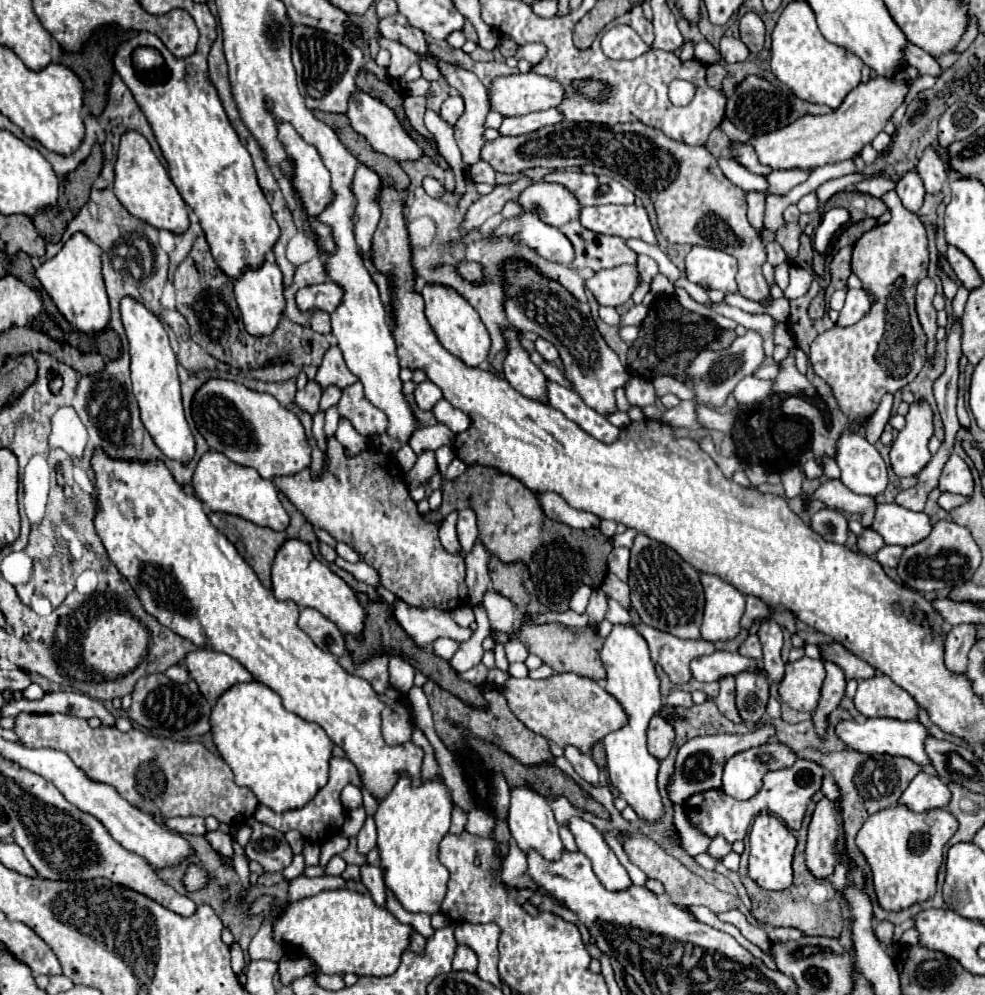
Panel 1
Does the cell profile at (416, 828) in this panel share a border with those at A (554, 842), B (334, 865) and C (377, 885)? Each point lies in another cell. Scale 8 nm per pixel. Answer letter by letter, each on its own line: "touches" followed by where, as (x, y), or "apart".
A: apart
B: apart
C: touches (383, 876)

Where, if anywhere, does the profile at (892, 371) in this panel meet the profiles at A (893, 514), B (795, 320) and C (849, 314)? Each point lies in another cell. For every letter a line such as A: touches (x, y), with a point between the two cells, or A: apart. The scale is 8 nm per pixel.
A: apart
B: touches (819, 334)
C: touches (864, 315)

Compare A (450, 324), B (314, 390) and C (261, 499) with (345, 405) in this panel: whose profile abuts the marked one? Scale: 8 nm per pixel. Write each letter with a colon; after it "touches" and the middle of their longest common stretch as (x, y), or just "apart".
A: apart
B: apart
C: apart

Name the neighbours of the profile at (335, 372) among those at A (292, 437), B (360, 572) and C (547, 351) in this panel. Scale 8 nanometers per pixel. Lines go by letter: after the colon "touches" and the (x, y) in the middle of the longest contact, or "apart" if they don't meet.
A: apart
B: apart
C: apart

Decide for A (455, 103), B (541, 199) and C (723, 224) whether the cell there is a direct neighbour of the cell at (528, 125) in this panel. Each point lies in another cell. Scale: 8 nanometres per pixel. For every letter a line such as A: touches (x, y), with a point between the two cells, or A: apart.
A: apart
B: apart
C: touches (532, 131)

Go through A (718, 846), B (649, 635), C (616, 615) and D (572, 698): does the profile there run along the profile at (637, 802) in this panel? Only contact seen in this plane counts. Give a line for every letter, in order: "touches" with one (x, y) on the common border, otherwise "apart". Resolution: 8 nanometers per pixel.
A: apart
B: touches (647, 644)
C: touches (622, 625)
D: touches (619, 705)

